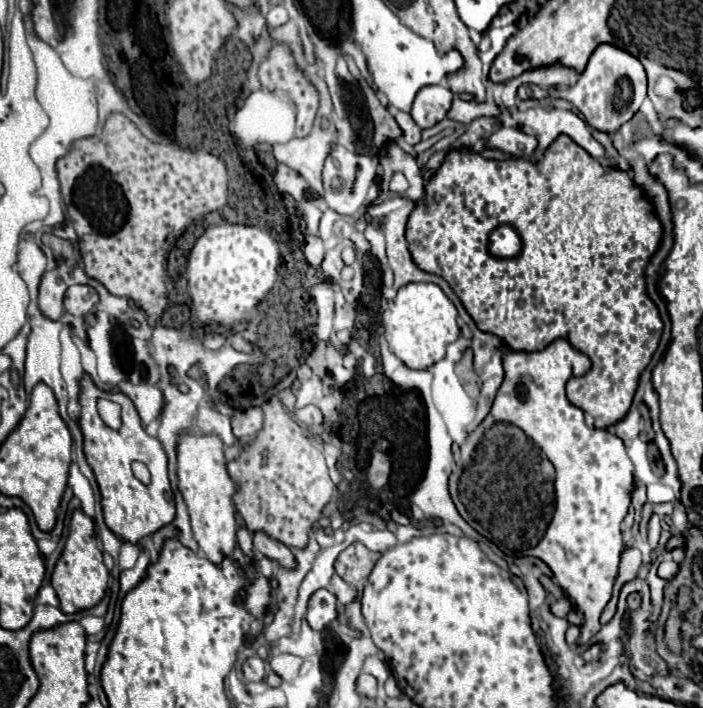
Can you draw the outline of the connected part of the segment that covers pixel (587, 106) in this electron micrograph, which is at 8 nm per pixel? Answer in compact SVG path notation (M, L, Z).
M599 44L591 54L585 70L579 74L577 84L573 88L563 90L563 98L583 112L587 124L603 132L619 130L621 124L633 118L645 96L647 76L643 64L635 56L623 52L621 48L615 48L613 44Z

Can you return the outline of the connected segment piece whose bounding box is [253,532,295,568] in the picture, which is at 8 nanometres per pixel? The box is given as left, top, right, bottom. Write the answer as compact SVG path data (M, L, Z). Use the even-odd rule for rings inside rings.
M253 532L253 548L263 552L269 558L277 558L277 562L283 564L285 568L295 566L295 558L293 558L291 550L285 544L269 538L265 532Z

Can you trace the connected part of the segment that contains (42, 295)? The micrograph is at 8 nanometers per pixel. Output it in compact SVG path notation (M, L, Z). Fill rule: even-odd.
M57 268L47 270L43 274L41 284L39 284L39 308L47 318L59 320L59 316L63 312L65 290L67 290L67 284L59 278Z

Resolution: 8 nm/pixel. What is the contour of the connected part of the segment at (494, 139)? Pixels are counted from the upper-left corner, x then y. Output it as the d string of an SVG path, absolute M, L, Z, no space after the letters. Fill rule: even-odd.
M501 126L491 136L487 136L485 148L495 148L495 150L501 150L501 152L511 154L511 156L527 158L533 154L535 142L537 140L533 136L525 136L517 128L503 128Z

